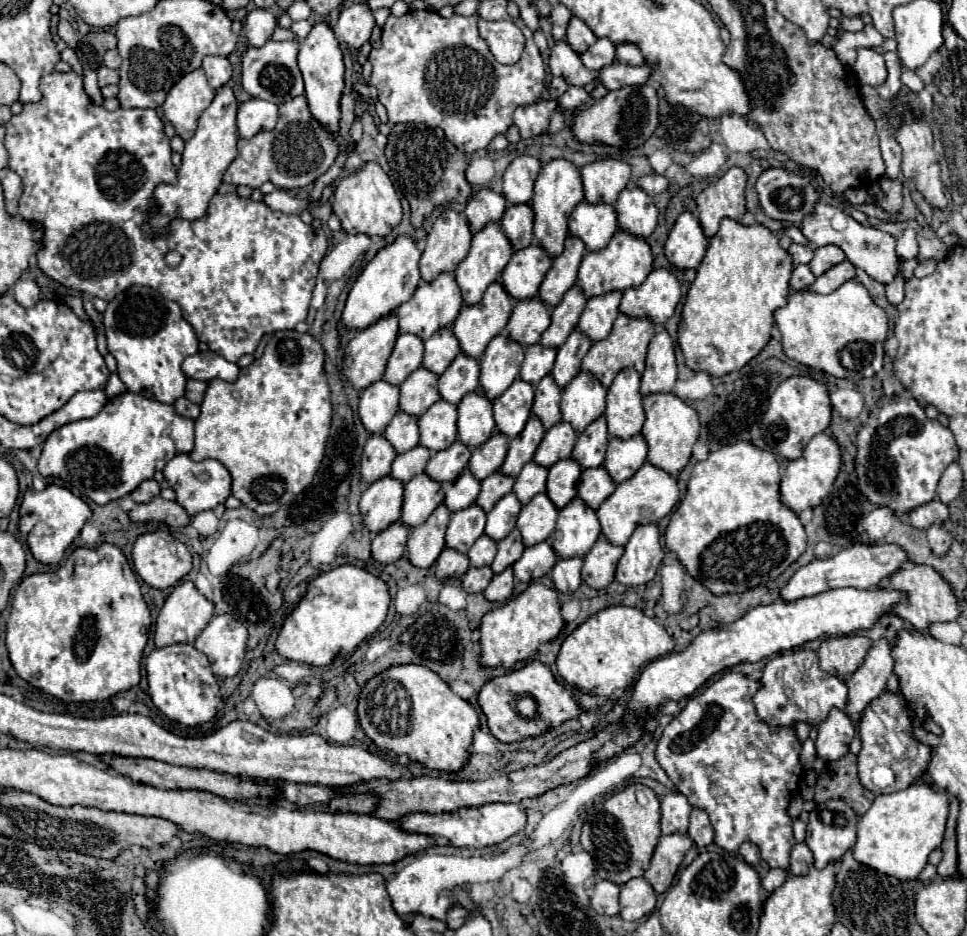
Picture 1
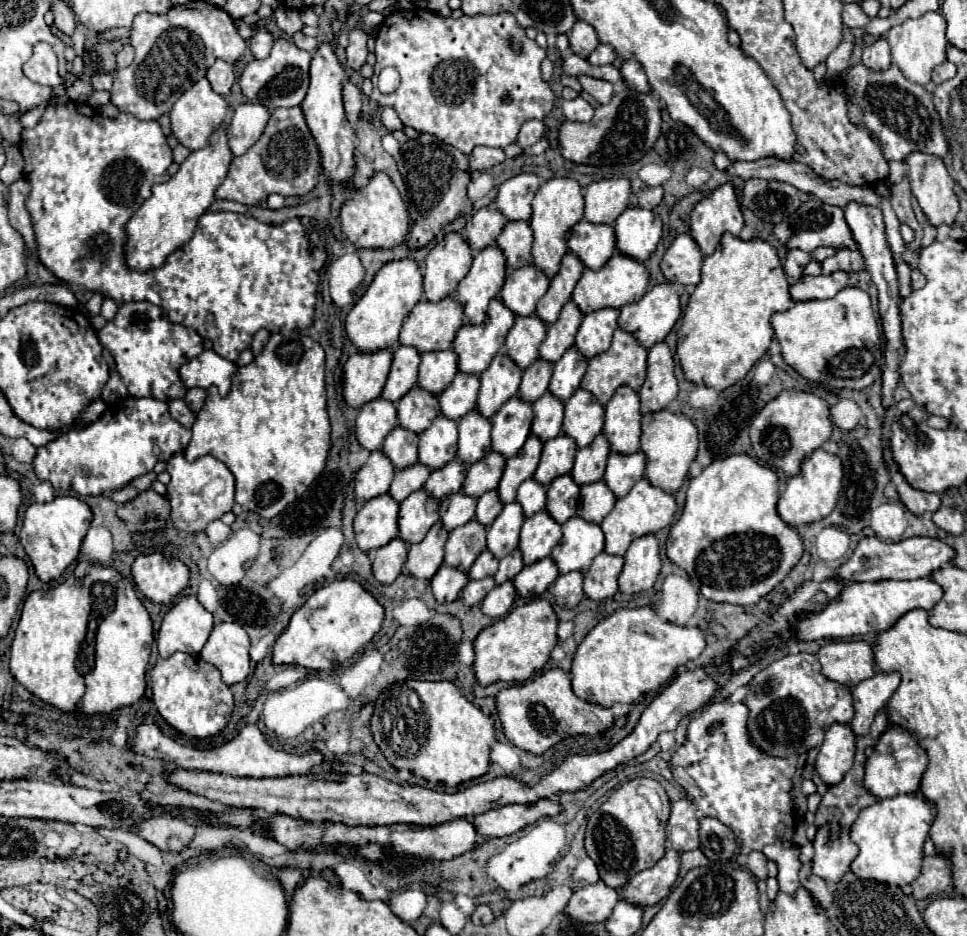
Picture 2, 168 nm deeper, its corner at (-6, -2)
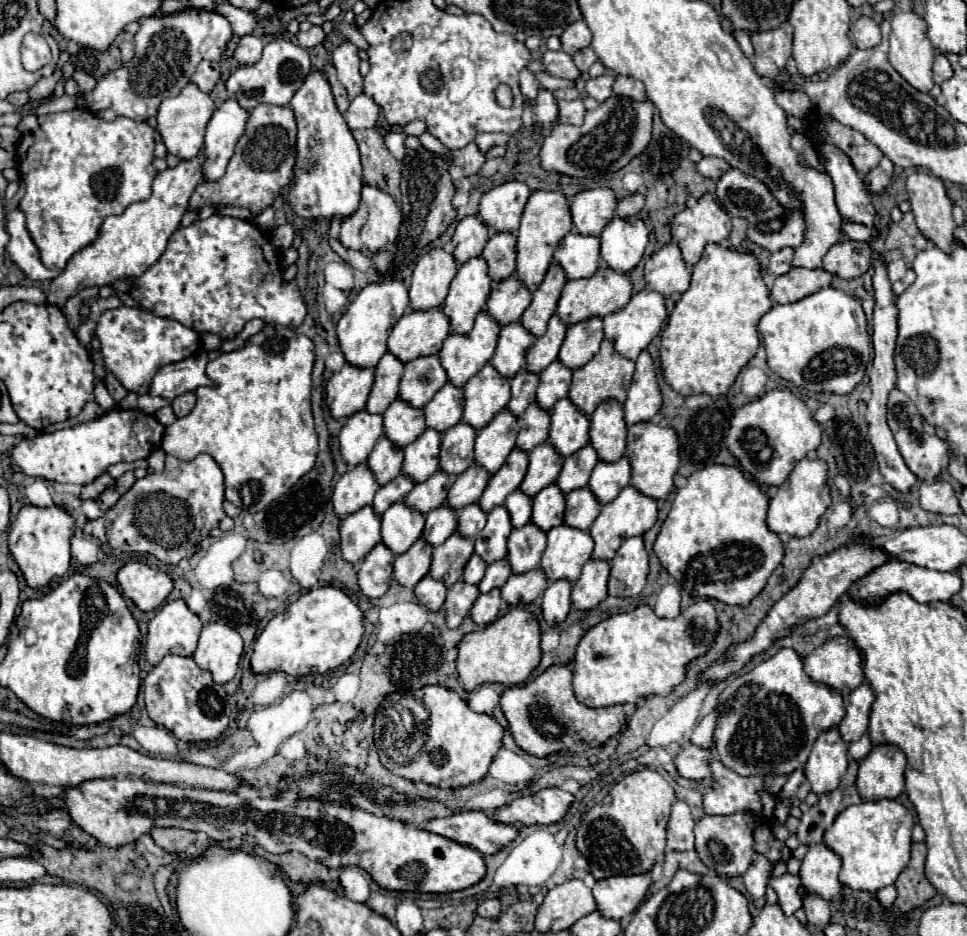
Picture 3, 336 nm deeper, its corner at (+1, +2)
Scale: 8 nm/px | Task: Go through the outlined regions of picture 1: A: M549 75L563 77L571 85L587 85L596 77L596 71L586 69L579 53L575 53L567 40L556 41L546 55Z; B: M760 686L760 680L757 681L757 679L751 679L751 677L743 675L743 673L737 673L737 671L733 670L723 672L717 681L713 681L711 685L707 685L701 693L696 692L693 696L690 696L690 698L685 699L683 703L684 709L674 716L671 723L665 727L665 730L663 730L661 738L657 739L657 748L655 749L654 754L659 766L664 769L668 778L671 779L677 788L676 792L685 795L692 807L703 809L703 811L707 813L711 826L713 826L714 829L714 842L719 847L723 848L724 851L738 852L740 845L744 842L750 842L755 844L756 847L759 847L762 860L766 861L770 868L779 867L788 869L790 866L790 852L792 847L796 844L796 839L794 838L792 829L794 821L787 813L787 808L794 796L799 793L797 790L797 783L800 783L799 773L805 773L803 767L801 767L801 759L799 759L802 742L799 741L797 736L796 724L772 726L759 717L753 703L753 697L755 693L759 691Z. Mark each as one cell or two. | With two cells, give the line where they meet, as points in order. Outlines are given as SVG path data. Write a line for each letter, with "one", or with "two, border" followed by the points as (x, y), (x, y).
A: one
B: one

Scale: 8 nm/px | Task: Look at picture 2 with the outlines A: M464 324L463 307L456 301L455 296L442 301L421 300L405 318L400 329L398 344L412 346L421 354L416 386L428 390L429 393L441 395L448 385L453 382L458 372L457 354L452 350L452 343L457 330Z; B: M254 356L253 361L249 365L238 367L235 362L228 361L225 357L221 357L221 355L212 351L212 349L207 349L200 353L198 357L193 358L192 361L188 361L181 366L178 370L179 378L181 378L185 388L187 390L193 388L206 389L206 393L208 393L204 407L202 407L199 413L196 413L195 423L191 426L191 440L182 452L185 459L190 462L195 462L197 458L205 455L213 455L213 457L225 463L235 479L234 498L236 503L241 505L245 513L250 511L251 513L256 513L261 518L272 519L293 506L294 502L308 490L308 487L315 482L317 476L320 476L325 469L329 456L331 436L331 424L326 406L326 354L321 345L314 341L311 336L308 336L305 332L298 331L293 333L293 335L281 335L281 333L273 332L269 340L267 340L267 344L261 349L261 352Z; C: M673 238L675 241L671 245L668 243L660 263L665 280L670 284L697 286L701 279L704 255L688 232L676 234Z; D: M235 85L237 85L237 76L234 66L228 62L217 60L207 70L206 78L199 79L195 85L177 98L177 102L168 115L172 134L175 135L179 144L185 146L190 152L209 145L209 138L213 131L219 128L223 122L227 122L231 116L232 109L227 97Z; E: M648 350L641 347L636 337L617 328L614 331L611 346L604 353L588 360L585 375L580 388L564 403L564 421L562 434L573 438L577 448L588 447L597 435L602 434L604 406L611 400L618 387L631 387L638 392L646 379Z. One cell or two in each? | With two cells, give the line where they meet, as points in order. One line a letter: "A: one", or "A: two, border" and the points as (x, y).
A: two, border (451, 348), (427, 351), (421, 354)
B: two, border (238, 367), (230, 376), (230, 387), (225, 396), (221, 396), (214, 388), (206, 390)
C: one
D: two, border (206, 78), (210, 86), (218, 94), (226, 97)
E: two, border (580, 388), (587, 390), (603, 406)

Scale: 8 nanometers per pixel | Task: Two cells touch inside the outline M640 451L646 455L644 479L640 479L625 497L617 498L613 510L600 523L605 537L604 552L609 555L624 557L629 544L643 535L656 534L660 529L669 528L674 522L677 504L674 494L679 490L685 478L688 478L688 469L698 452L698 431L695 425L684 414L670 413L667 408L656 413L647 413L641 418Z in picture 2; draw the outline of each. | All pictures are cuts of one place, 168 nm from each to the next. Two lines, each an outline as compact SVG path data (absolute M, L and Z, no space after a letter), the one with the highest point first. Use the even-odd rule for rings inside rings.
M667 408L647 413L641 418L640 451L646 455L645 476L654 487L675 494L698 452L698 431L684 414L670 413Z
M647 478L640 479L625 497L617 498L613 510L600 523L605 537L604 552L624 557L629 544L643 535L656 534L660 529L669 528L674 522L677 510L675 496L654 487Z

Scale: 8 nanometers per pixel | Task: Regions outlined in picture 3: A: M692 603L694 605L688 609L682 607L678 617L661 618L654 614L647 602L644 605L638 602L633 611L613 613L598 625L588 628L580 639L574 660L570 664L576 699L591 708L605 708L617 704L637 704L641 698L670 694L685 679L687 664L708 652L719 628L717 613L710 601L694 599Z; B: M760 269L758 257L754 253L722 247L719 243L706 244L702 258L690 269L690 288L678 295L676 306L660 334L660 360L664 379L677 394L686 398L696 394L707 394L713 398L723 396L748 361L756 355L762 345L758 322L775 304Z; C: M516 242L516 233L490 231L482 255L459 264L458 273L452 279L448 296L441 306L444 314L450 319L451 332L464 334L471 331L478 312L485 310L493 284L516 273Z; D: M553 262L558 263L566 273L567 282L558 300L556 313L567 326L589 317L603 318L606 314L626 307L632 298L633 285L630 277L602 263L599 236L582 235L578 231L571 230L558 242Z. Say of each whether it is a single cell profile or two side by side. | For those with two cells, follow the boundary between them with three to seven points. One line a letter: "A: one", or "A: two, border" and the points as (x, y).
A: one
B: one
C: two, border (481, 256), (485, 259), (488, 265), (489, 276), (494, 282)
D: two, border (601, 262), (590, 276), (567, 280)

